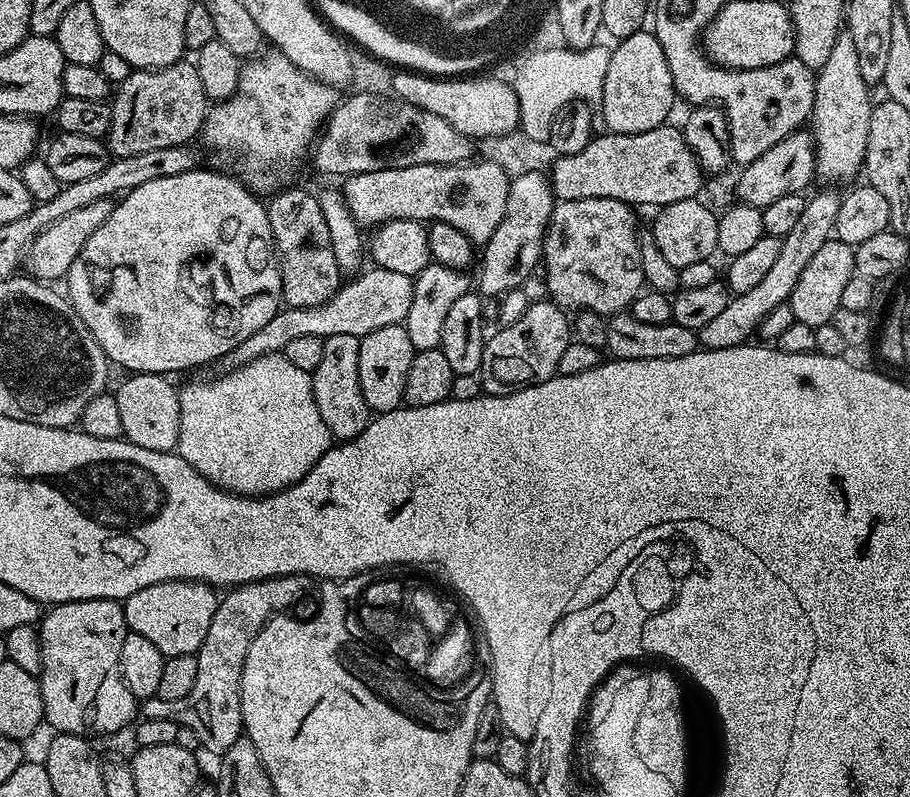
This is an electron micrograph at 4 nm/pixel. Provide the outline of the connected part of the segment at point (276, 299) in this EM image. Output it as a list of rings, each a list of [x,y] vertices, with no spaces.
[[[200,171],[174,174],[174,178],[157,178],[154,182],[145,182],[144,185],[138,186],[138,190],[127,193],[113,207],[110,218],[106,218],[106,222],[102,222],[102,226],[98,226],[98,230],[90,234],[90,242],[82,246],[82,254],[74,258],[74,266],[70,266],[68,271],[66,296],[72,308],[78,314],[78,318],[82,318],[90,334],[94,334],[98,346],[102,346],[109,361],[113,365],[121,364],[126,370],[125,373],[173,374],[172,372],[184,372],[187,368],[200,368],[211,360],[212,363],[218,362],[230,350],[234,350],[234,346],[246,342],[250,334],[262,330],[262,326],[266,326],[266,322],[270,322],[270,318],[274,318],[274,314],[282,307],[280,261],[276,259],[276,243],[272,241],[270,218],[265,201],[231,174],[223,176],[220,172]]]

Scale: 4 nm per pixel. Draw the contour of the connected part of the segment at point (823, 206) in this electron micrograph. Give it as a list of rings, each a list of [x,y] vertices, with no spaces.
[[[836,190],[824,191],[828,192],[816,192],[805,199],[802,215],[790,229],[790,234],[782,237],[778,258],[774,261],[773,268],[762,278],[762,282],[758,282],[754,290],[746,290],[746,294],[733,295],[722,314],[716,315],[708,325],[698,329],[699,343],[705,349],[736,348],[740,344],[749,343],[757,335],[760,323],[766,316],[779,304],[787,302],[794,285],[798,283],[798,277],[802,275],[802,270],[806,270],[806,265],[810,263],[810,258],[818,254],[818,250],[826,241],[833,239],[842,196]]]

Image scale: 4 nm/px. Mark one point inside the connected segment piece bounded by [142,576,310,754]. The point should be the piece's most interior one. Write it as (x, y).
(213, 710)

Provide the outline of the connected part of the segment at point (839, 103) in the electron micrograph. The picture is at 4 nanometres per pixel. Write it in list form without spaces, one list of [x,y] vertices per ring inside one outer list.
[[[841,34],[838,38],[838,42],[834,46],[834,51],[830,53],[830,59],[827,60],[826,66],[822,66],[815,73],[816,78],[816,93],[814,94],[814,106],[812,107],[812,114],[810,117],[810,131],[812,133],[812,139],[816,141],[816,176],[819,179],[824,179],[828,186],[840,186],[836,184],[847,185],[849,182],[847,180],[852,180],[857,175],[861,175],[862,169],[864,167],[864,155],[866,154],[866,134],[870,134],[870,114],[872,113],[872,105],[874,103],[873,97],[868,97],[868,92],[870,92],[870,86],[862,78],[862,74],[858,71],[858,53],[854,50],[854,38],[850,38],[847,34]]]

